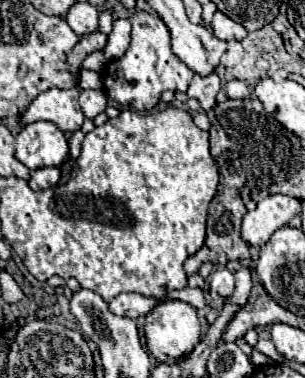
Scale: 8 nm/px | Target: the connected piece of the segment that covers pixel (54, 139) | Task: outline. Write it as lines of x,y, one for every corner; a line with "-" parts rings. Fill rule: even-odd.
52,122
26,124
16,136
16,158
30,170
60,166
68,158
68,142

